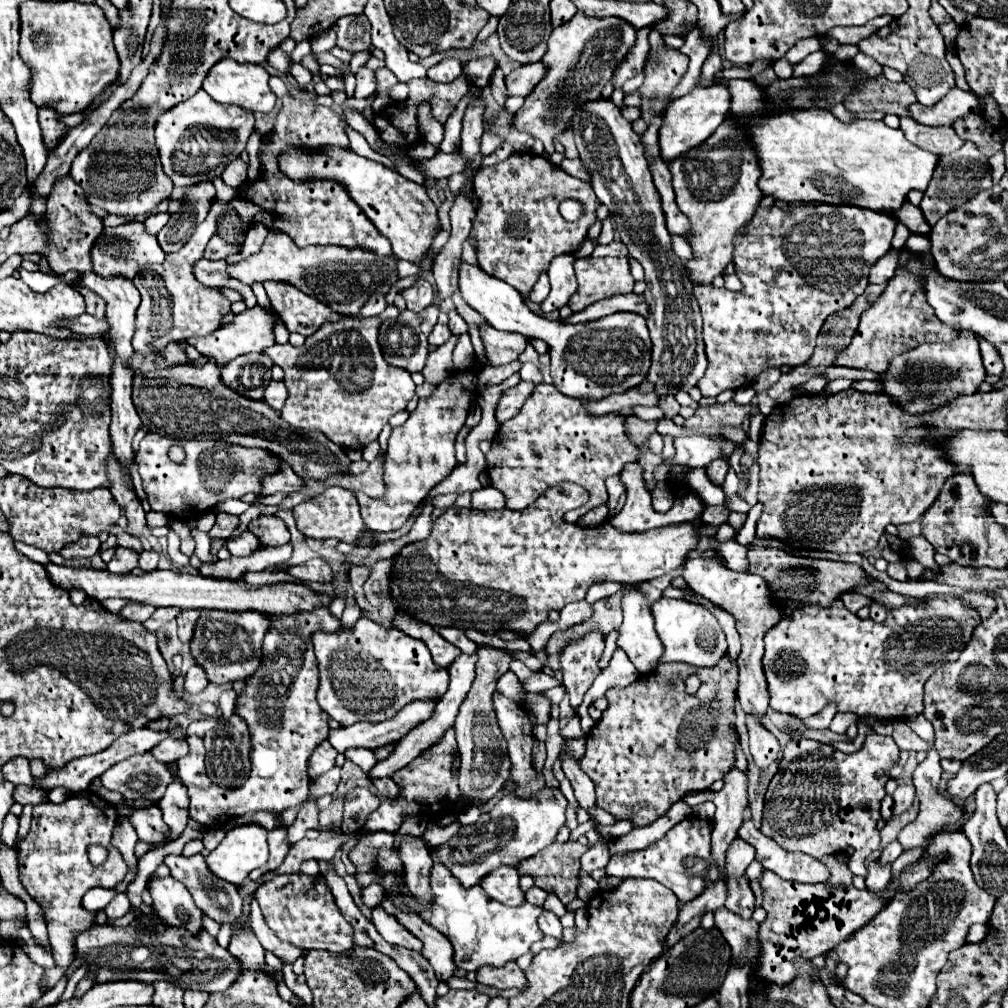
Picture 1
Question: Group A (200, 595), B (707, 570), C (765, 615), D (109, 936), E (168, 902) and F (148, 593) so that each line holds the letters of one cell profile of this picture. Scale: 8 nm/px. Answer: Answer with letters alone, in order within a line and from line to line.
A F
B C
D
E

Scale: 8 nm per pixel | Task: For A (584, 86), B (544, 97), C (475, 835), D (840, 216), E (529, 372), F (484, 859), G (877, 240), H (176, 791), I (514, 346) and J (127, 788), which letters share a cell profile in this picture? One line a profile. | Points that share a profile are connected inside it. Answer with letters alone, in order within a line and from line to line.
A B
C F
D G
E
H
I
J

